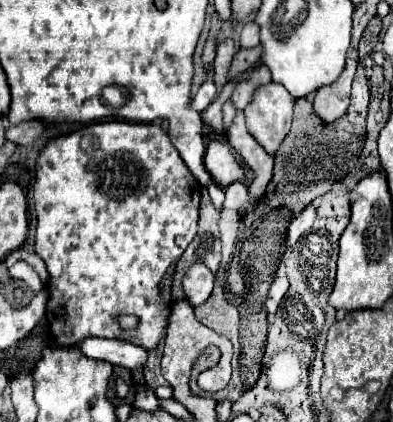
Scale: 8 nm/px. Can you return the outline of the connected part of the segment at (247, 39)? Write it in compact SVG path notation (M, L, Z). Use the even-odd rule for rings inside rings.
M253 20L243 26L239 46L241 48L255 48L255 46L259 46L259 26Z

